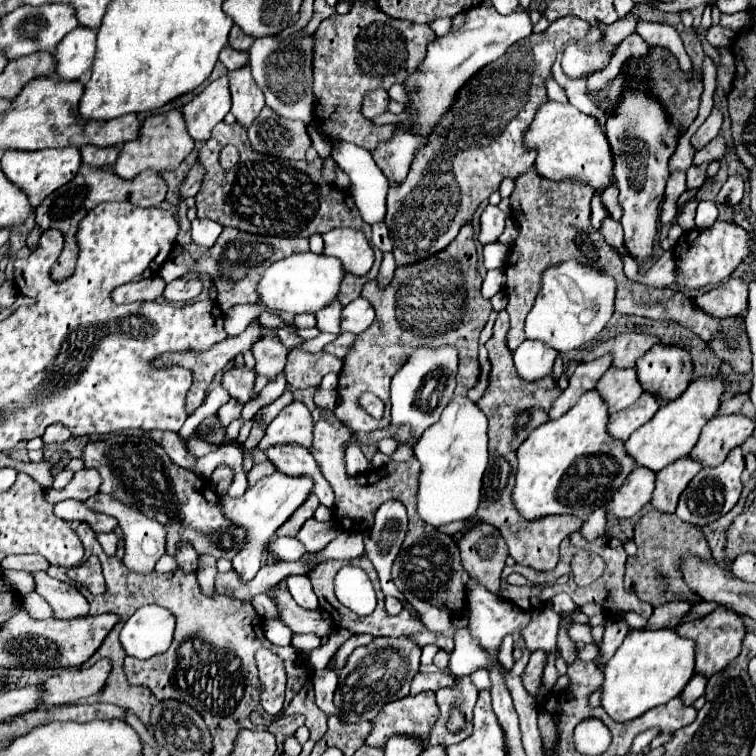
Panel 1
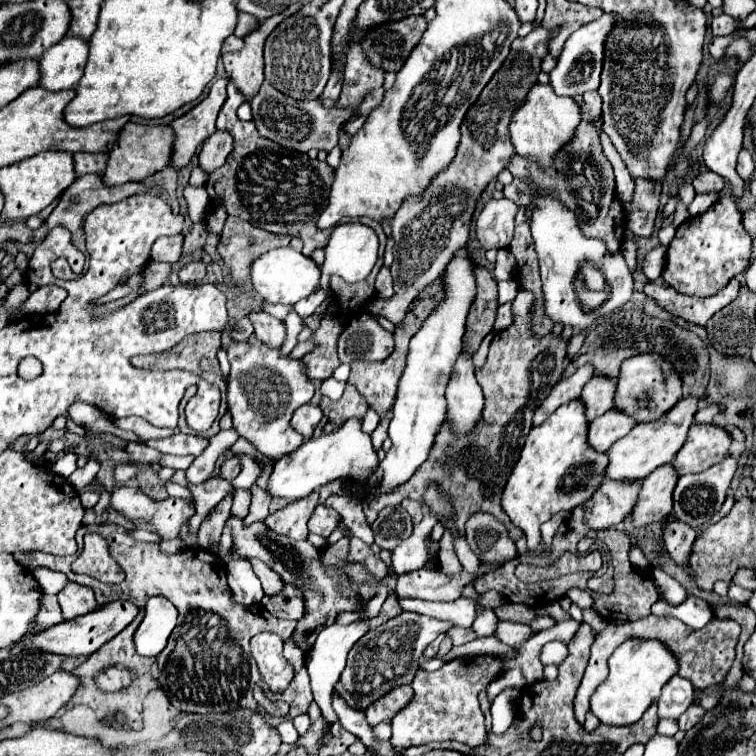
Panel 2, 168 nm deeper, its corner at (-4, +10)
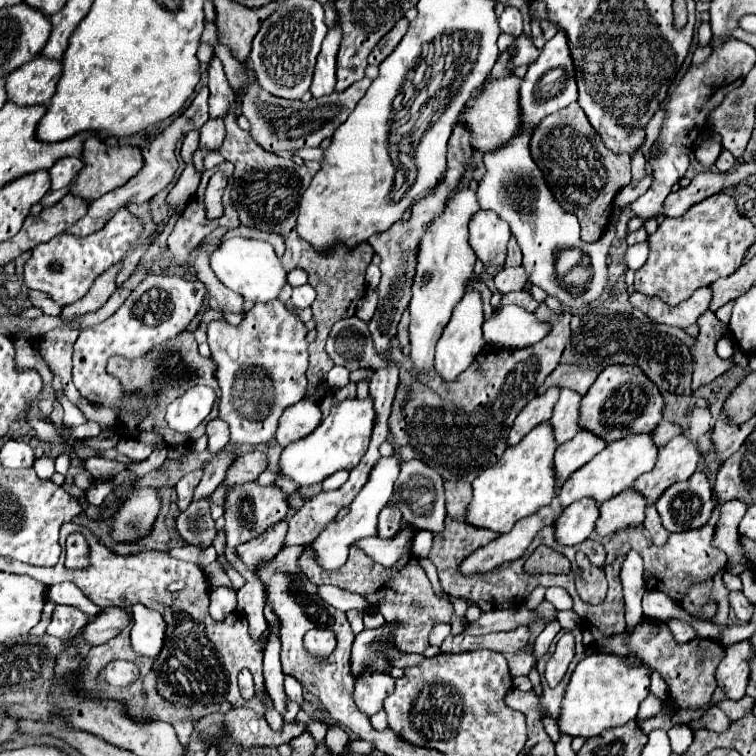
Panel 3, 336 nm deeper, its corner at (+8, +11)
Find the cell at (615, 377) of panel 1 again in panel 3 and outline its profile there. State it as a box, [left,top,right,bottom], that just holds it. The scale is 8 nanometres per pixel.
[550,389,582,443]

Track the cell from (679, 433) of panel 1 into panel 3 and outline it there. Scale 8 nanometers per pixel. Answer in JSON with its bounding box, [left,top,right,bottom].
[558,433,658,507]

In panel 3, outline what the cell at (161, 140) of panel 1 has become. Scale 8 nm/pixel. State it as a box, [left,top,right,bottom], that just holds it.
[70,137,144,201]

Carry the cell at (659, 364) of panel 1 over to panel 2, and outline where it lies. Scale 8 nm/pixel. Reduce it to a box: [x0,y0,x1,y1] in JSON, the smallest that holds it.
[614,354,682,422]

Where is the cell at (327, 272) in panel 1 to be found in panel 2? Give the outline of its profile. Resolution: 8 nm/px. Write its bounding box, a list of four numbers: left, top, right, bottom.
[250,248,320,304]

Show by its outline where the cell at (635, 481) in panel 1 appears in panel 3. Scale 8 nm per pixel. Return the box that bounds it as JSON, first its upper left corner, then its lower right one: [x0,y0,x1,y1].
[556,499,600,545]

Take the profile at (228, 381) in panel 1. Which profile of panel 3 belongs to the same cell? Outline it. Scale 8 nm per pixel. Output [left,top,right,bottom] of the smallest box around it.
[208,299,308,445]

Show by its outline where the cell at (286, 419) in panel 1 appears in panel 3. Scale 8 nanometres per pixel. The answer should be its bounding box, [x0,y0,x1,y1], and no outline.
[276,397,322,447]

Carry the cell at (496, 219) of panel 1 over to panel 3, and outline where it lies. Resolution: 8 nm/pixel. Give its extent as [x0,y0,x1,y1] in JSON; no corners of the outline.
[470,209,510,265]

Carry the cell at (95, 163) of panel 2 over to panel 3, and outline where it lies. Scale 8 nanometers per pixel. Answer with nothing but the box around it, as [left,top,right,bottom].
[50,157,84,189]

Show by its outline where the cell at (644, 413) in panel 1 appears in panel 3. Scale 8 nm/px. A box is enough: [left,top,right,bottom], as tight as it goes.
[554,429,606,485]

